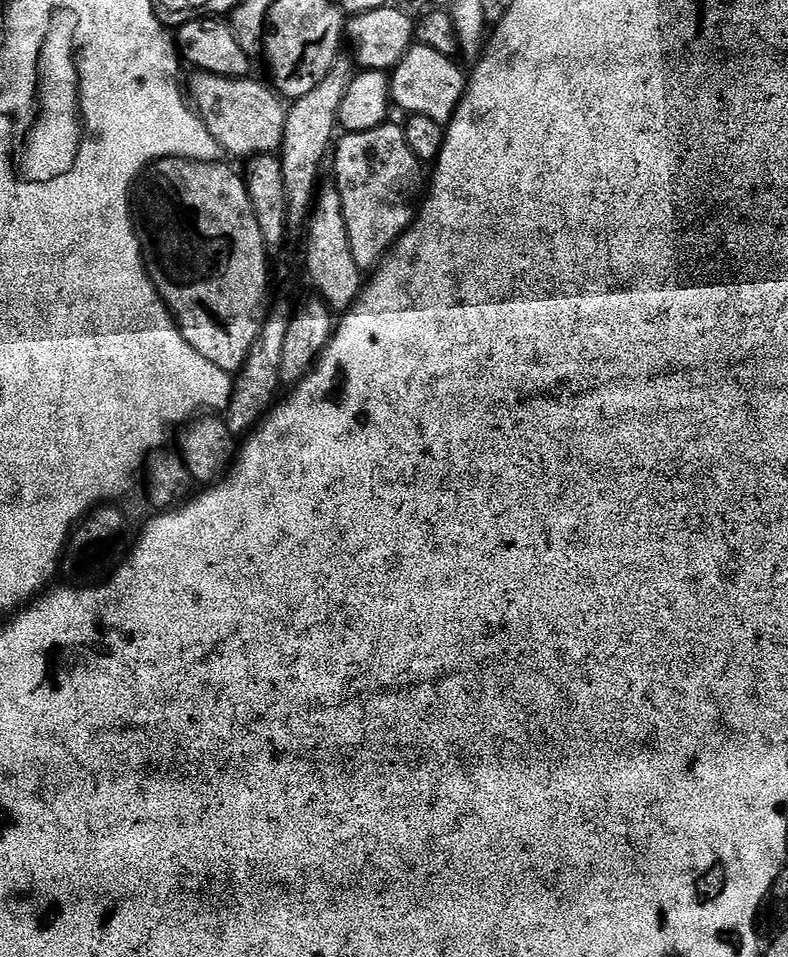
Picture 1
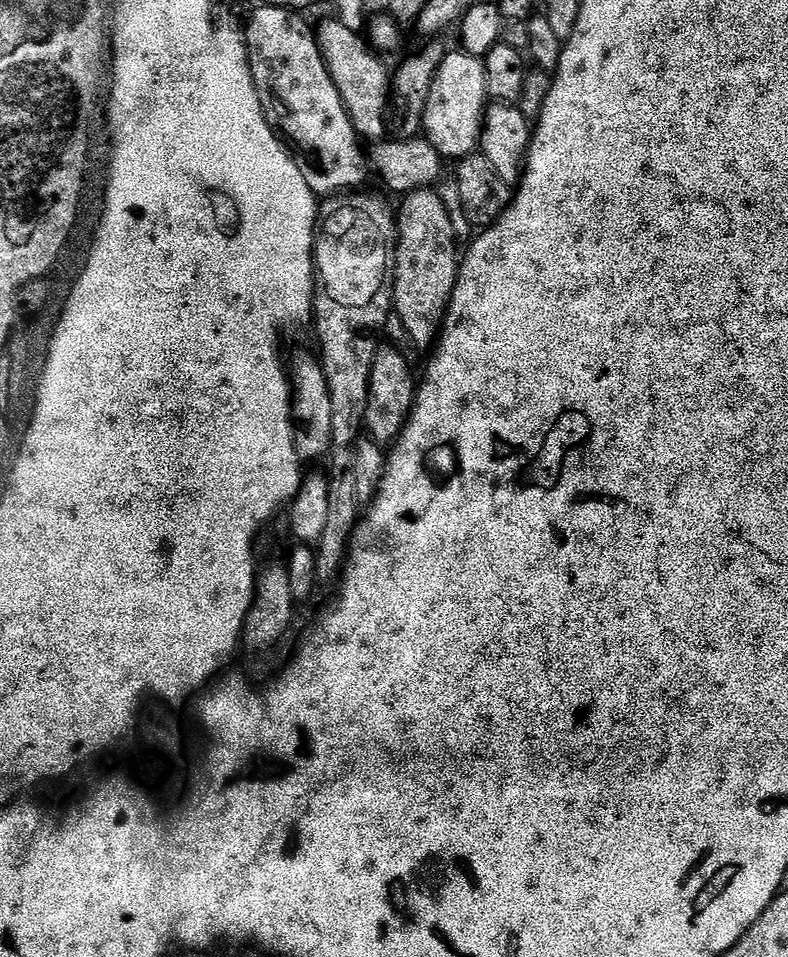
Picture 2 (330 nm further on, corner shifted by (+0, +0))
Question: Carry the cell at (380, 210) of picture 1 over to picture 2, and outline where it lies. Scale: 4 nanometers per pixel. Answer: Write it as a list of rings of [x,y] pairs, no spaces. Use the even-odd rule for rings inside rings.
[[[435,187],[419,188],[403,197],[404,205],[398,208],[398,239],[396,242],[396,286],[392,299],[394,316],[400,319],[408,336],[420,348],[431,349],[437,343],[444,326],[448,304],[454,294],[456,279],[460,273],[461,253],[456,253],[456,228],[452,225],[452,216],[444,205],[442,197]]]

